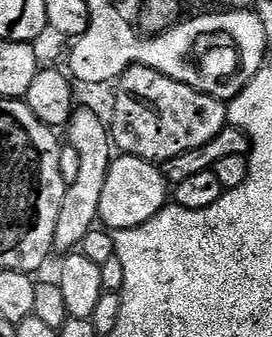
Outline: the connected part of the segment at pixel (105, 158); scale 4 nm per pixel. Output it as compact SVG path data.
M78 107L65 128L66 141L79 155L79 175L75 182L66 187L63 206L60 208L59 219L56 222L54 251L60 254L72 253L83 238L91 232L98 221L100 195L109 168L113 161L112 135L108 125L100 120L89 107Z

